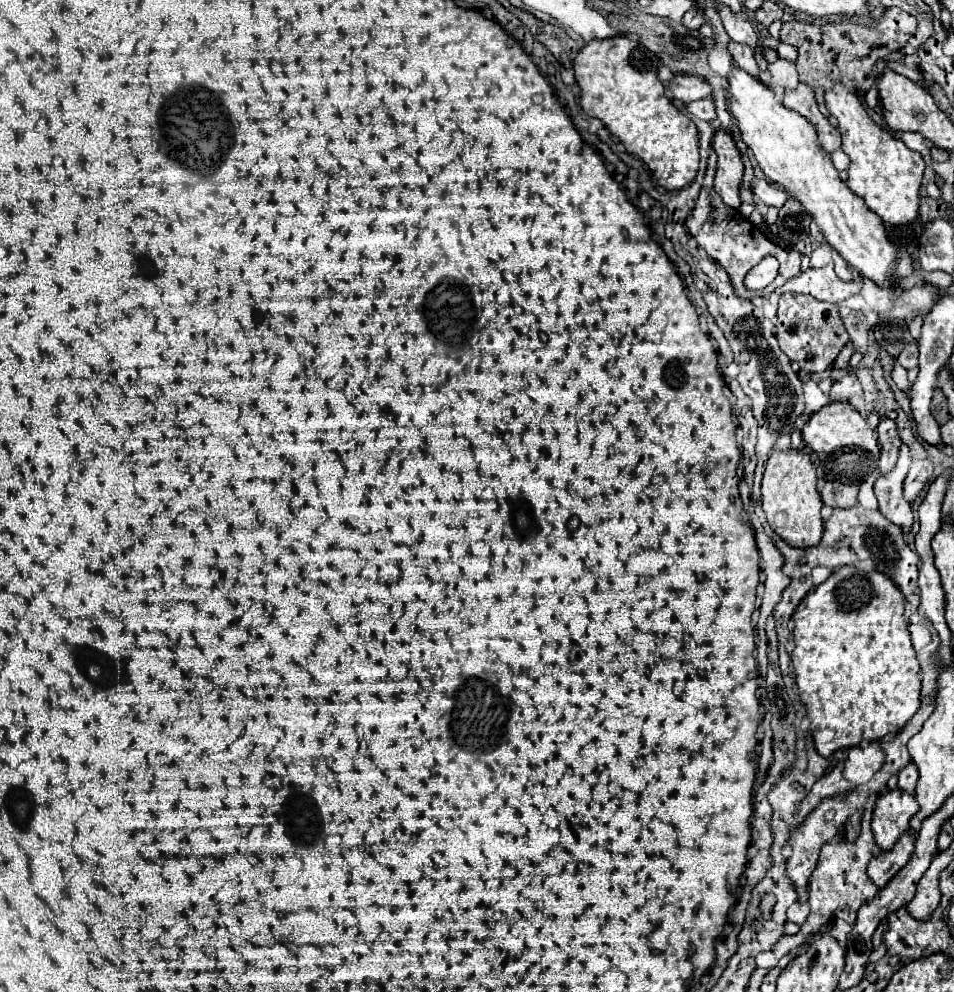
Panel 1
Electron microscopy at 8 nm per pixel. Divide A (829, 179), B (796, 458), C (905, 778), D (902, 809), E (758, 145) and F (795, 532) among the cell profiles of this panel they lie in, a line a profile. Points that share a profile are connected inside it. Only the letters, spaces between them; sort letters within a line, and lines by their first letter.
A E
B F
C
D

